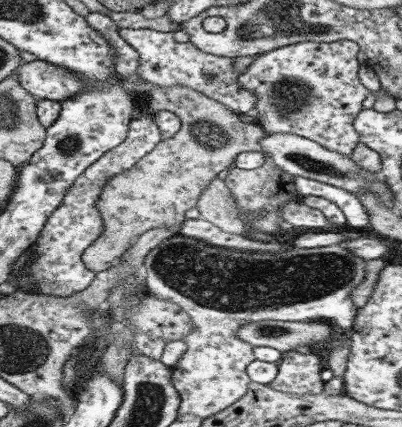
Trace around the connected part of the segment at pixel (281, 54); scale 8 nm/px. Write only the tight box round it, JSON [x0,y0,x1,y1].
[237,40,370,156]

